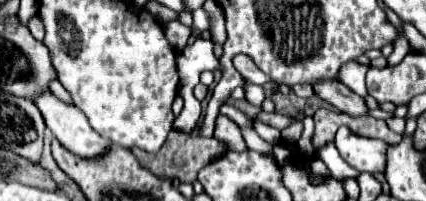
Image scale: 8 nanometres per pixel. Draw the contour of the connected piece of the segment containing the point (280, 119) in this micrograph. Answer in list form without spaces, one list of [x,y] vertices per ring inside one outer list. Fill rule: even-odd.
[[[262,112],[262,114],[258,116],[258,120],[262,120],[262,122],[266,122],[266,124],[270,124],[270,126],[274,126],[274,128],[278,128],[278,130],[282,130],[282,128],[286,128],[286,126],[290,126],[290,124],[294,122],[292,118],[282,116],[282,114],[276,114],[276,112],[272,112],[272,114]]]

